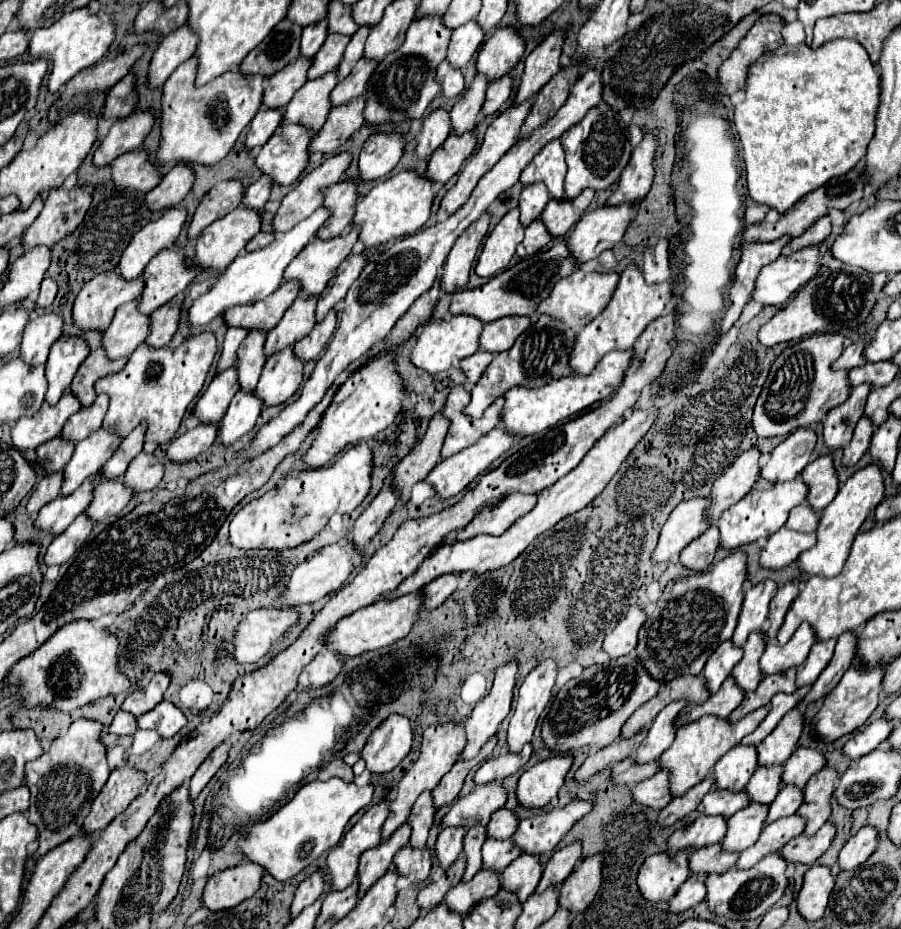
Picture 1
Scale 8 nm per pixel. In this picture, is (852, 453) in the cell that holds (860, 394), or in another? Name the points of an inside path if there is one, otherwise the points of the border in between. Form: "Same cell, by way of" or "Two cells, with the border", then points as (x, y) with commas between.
Two cells, with the border (844, 449), (851, 442), (854, 430), (856, 429), (856, 426), (858, 425), (860, 418), (864, 415)

